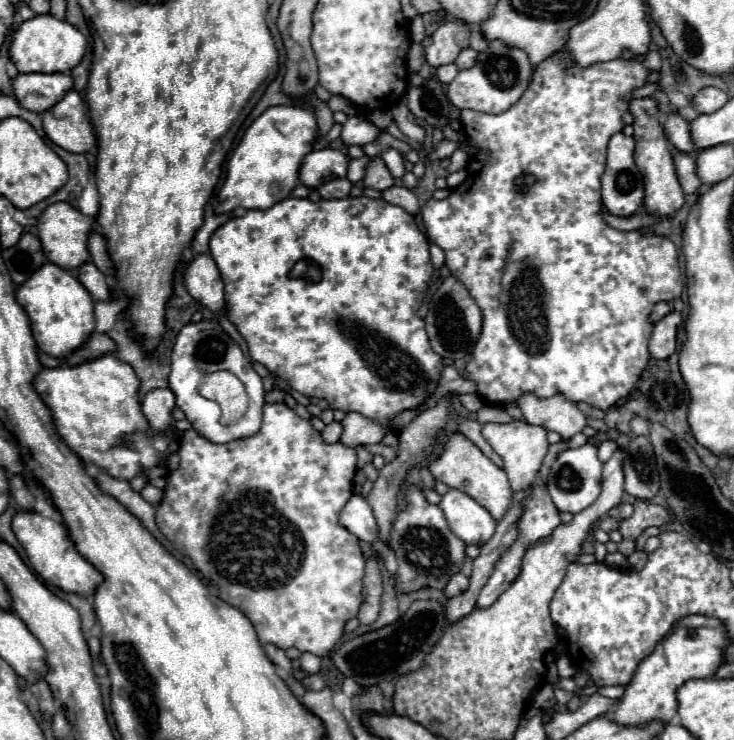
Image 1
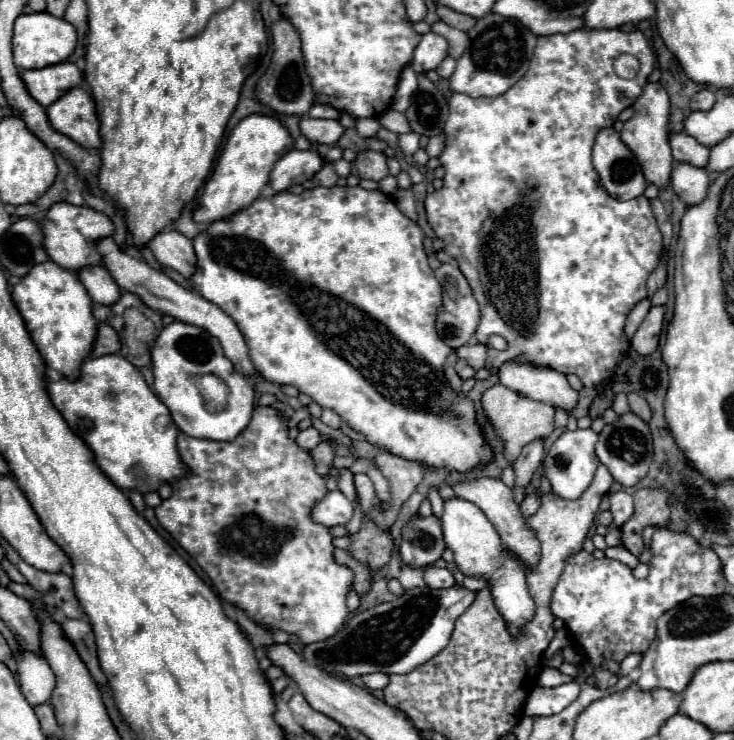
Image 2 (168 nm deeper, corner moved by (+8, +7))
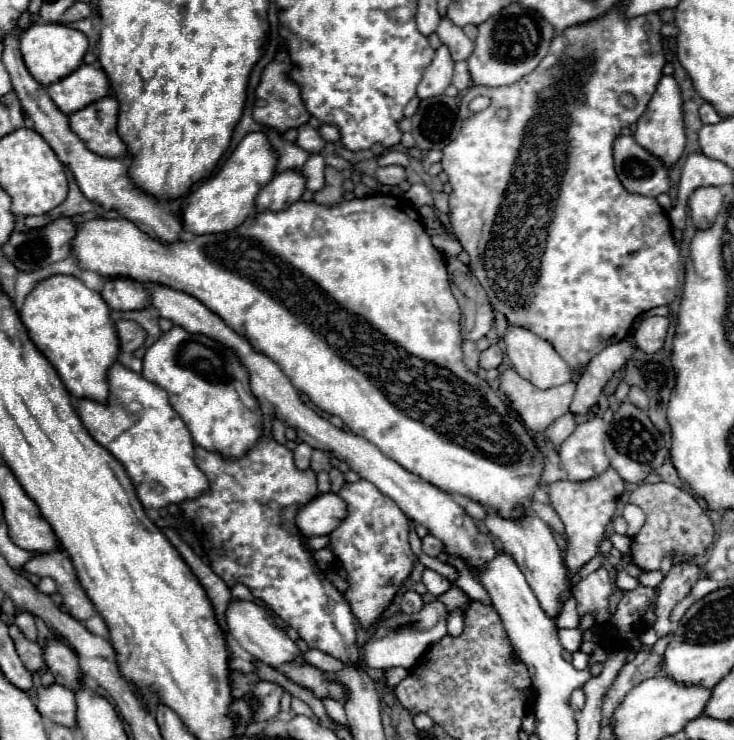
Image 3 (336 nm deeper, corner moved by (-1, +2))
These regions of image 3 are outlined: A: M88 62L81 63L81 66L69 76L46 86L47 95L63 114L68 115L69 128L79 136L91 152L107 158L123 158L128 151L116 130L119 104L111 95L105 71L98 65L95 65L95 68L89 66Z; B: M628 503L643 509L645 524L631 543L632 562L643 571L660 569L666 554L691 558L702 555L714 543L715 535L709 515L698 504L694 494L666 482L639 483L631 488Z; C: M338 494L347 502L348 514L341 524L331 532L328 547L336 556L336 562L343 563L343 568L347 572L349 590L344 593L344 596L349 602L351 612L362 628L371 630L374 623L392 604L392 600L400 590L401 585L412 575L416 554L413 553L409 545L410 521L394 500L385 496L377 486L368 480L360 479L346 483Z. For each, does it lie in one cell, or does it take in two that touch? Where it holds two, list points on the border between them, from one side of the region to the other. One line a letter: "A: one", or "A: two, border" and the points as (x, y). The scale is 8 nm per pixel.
A: two, border (110, 94), (93, 100), (68, 115)
B: one
C: one

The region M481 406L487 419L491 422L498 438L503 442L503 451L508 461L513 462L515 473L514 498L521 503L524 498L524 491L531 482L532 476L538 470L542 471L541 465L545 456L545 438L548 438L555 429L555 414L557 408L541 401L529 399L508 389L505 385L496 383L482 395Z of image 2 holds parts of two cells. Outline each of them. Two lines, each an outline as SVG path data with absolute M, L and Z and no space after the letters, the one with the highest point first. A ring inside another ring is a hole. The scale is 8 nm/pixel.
M496 383L486 389L486 392L482 395L481 403L484 409L483 412L494 427L493 429L498 438L500 437L504 441L503 451L508 461L514 462L527 443L539 438L548 438L555 429L557 408L547 403L524 397L524 395L508 389L508 387L500 383Z
M545 438L535 439L531 443L527 443L522 448L522 452L513 462L513 470L515 473L515 489L513 489L514 498L517 503L521 503L524 498L524 491L531 482L532 476L538 470L542 471L541 465L545 456Z

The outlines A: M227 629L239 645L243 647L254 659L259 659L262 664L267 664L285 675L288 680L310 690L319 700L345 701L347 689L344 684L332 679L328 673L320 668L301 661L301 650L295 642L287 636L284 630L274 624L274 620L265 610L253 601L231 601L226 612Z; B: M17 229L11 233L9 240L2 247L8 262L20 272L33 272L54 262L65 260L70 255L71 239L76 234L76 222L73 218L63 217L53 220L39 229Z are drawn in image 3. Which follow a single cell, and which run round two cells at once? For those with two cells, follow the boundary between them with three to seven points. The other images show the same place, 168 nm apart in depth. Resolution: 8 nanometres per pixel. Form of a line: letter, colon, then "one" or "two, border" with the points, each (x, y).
A: one
B: one

